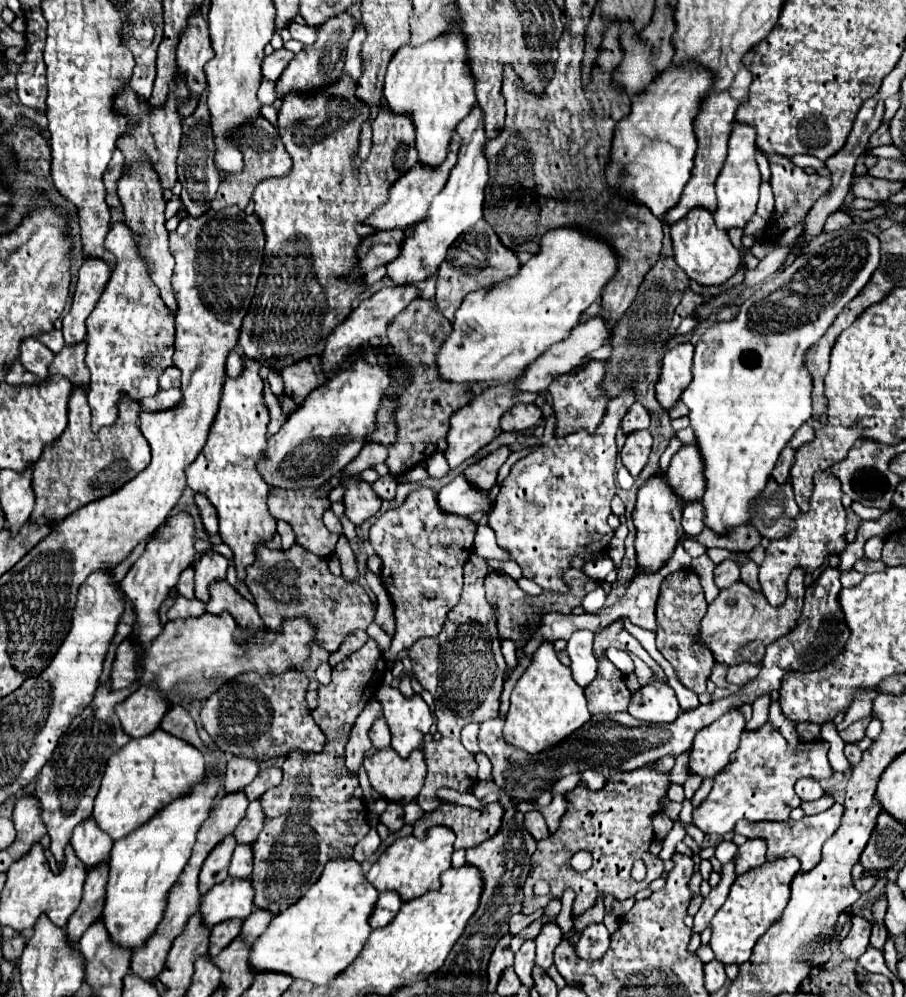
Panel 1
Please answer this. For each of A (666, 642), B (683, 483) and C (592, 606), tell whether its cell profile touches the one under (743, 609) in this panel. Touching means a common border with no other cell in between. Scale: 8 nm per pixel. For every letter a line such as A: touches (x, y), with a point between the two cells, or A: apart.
A: touches (699, 635)
B: apart
C: apart

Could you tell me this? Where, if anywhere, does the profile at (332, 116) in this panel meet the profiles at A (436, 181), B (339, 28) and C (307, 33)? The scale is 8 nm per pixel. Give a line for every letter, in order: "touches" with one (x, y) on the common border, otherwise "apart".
A: touches (385, 201)
B: touches (312, 88)
C: apart

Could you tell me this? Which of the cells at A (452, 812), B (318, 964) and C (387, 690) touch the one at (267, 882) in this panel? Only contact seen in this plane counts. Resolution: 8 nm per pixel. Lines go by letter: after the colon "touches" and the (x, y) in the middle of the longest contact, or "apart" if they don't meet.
A: apart
B: touches (313, 883)
C: touches (377, 689)

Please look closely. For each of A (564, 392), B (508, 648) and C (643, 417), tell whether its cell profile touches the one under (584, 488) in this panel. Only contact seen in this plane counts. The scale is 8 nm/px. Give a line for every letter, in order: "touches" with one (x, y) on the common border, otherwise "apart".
A: touches (587, 431)
B: apart
C: touches (626, 412)

